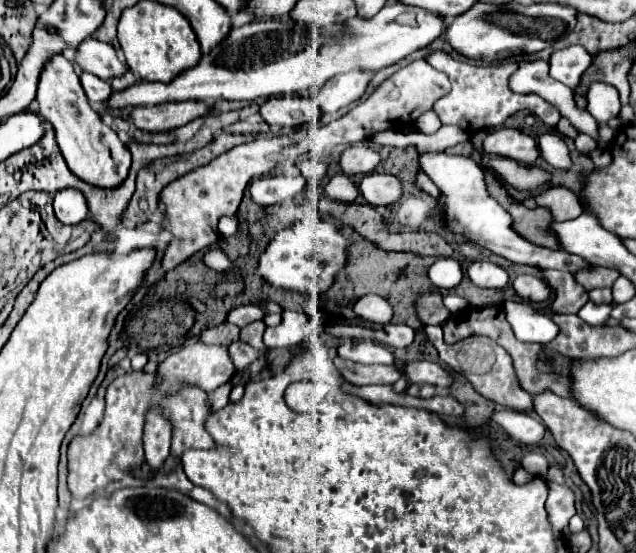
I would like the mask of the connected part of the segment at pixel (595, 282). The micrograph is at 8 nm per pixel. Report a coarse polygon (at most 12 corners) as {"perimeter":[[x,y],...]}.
{"perimeter":[[604,267],[576,271],[574,279],[586,291],[612,287],[620,271]]}

